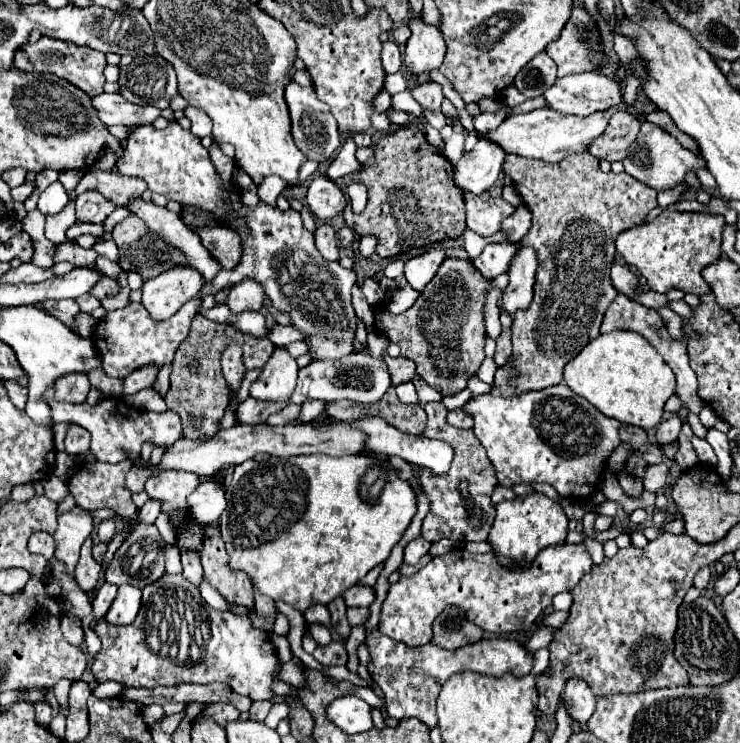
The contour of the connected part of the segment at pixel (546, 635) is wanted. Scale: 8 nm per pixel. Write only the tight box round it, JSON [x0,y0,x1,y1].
[525,627,555,653]

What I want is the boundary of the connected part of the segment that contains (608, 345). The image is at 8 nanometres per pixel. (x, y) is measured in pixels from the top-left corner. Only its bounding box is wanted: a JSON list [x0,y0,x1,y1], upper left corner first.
[563,331,675,429]

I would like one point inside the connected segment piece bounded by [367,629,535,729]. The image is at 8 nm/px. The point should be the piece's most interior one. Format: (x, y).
(410, 677)

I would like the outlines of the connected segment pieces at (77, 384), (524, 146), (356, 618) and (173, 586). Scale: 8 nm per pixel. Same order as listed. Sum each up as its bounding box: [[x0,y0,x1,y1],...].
[[55,373,91,403],[489,101,629,161],[347,607,369,627],[93,575,281,699]]

